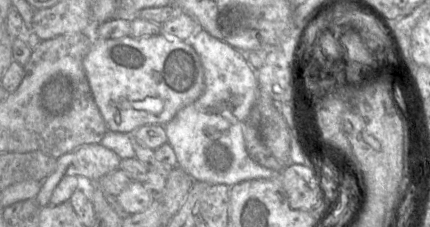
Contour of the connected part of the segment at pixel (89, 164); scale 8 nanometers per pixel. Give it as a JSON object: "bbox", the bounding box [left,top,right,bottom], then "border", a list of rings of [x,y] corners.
{"bbox":[35,143,121,206],"border":[[[101,143],[85,144],[57,158],[57,166],[43,182],[35,197],[41,206],[50,203],[52,193],[65,175],[76,175],[98,181],[109,172],[119,169],[121,158]]]}

